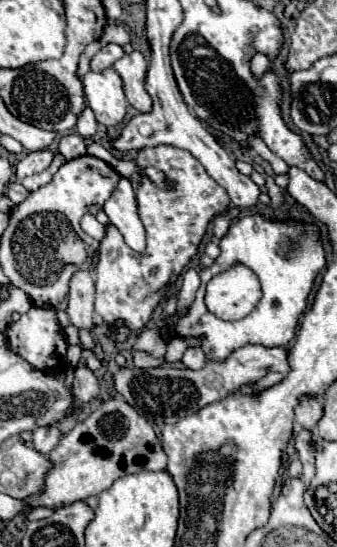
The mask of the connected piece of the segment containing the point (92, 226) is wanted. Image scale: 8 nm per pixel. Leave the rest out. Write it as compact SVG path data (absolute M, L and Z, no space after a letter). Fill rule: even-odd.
M85 215L85 217L81 219L81 227L83 227L83 231L85 231L87 235L91 235L95 241L101 241L101 239L105 237L105 227L103 227L93 215Z

